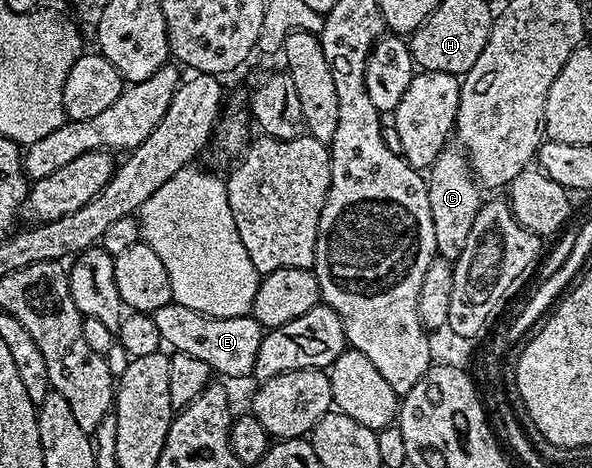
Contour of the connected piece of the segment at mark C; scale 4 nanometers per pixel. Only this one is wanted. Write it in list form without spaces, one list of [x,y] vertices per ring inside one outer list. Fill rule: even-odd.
[[[445,149],[437,157],[437,161],[429,169],[426,185],[429,213],[433,213],[435,250],[438,258],[454,261],[457,257],[461,257],[461,249],[465,249],[465,237],[469,237],[469,229],[473,227],[473,217],[477,217],[479,212],[481,187],[473,178],[464,156],[458,150],[455,150],[456,152],[451,150]]]

